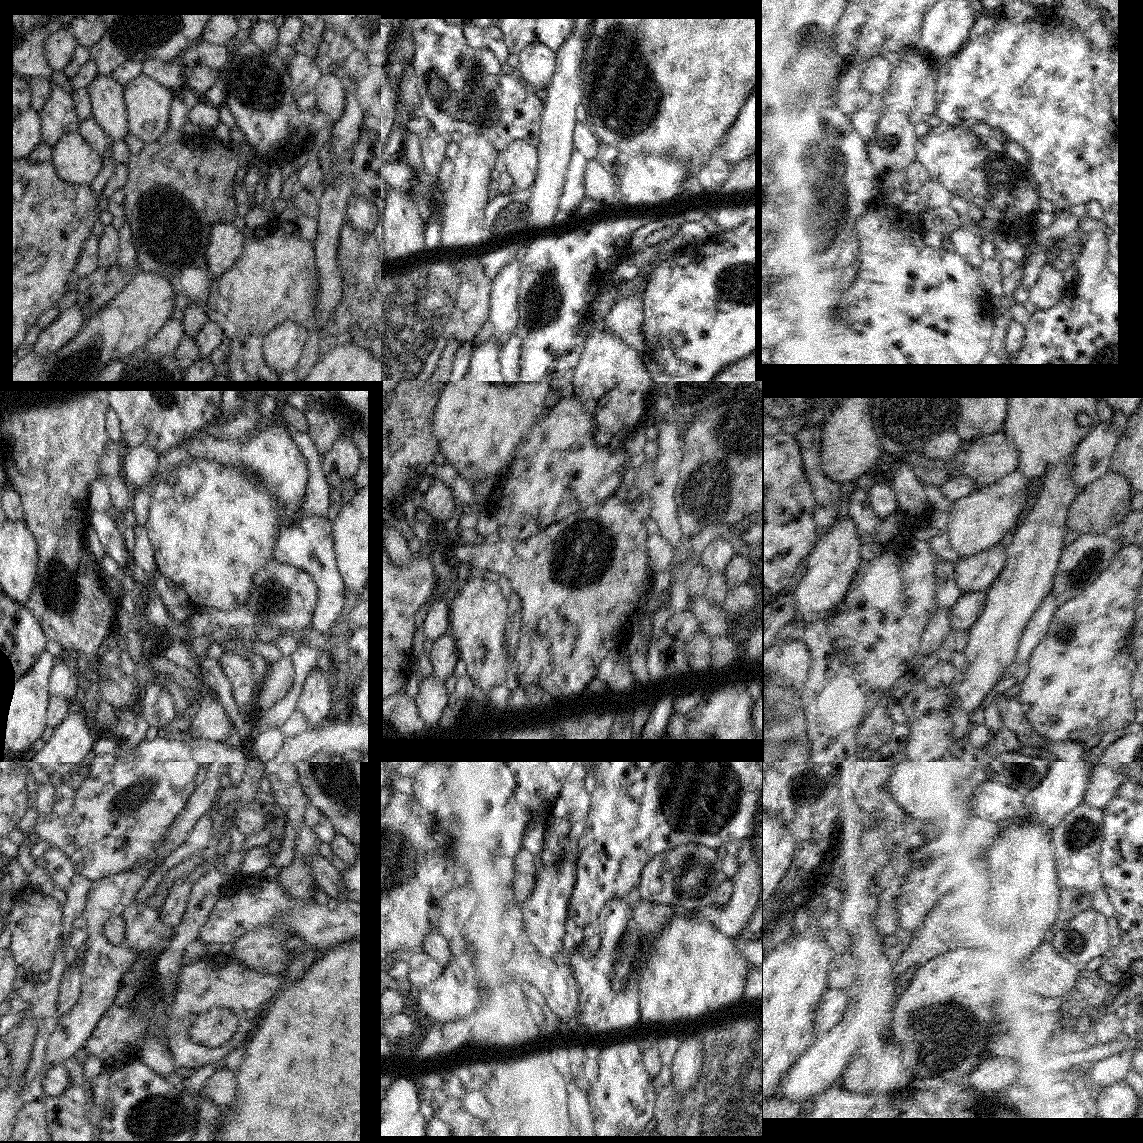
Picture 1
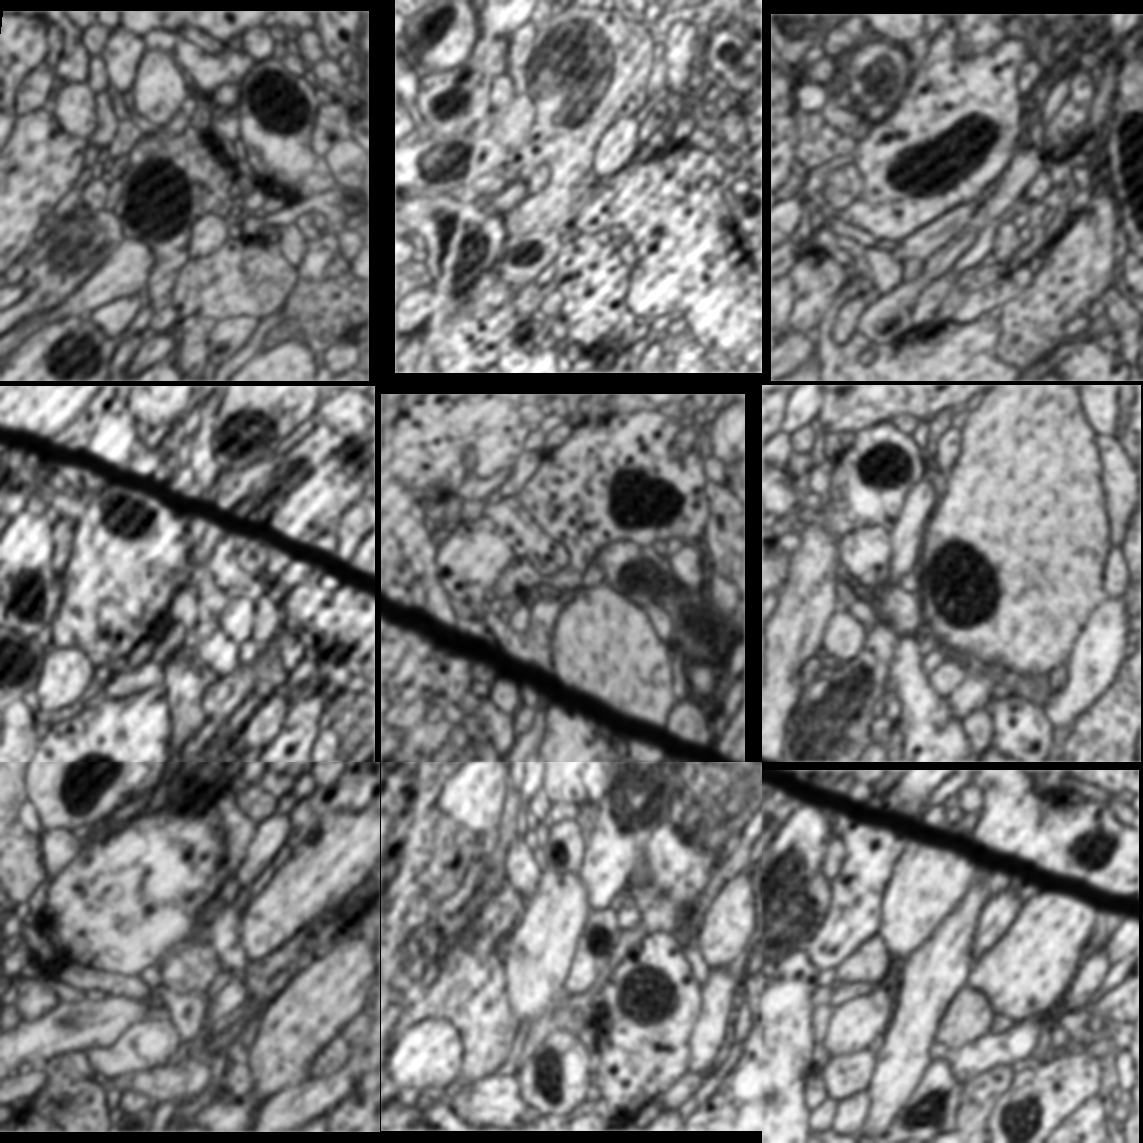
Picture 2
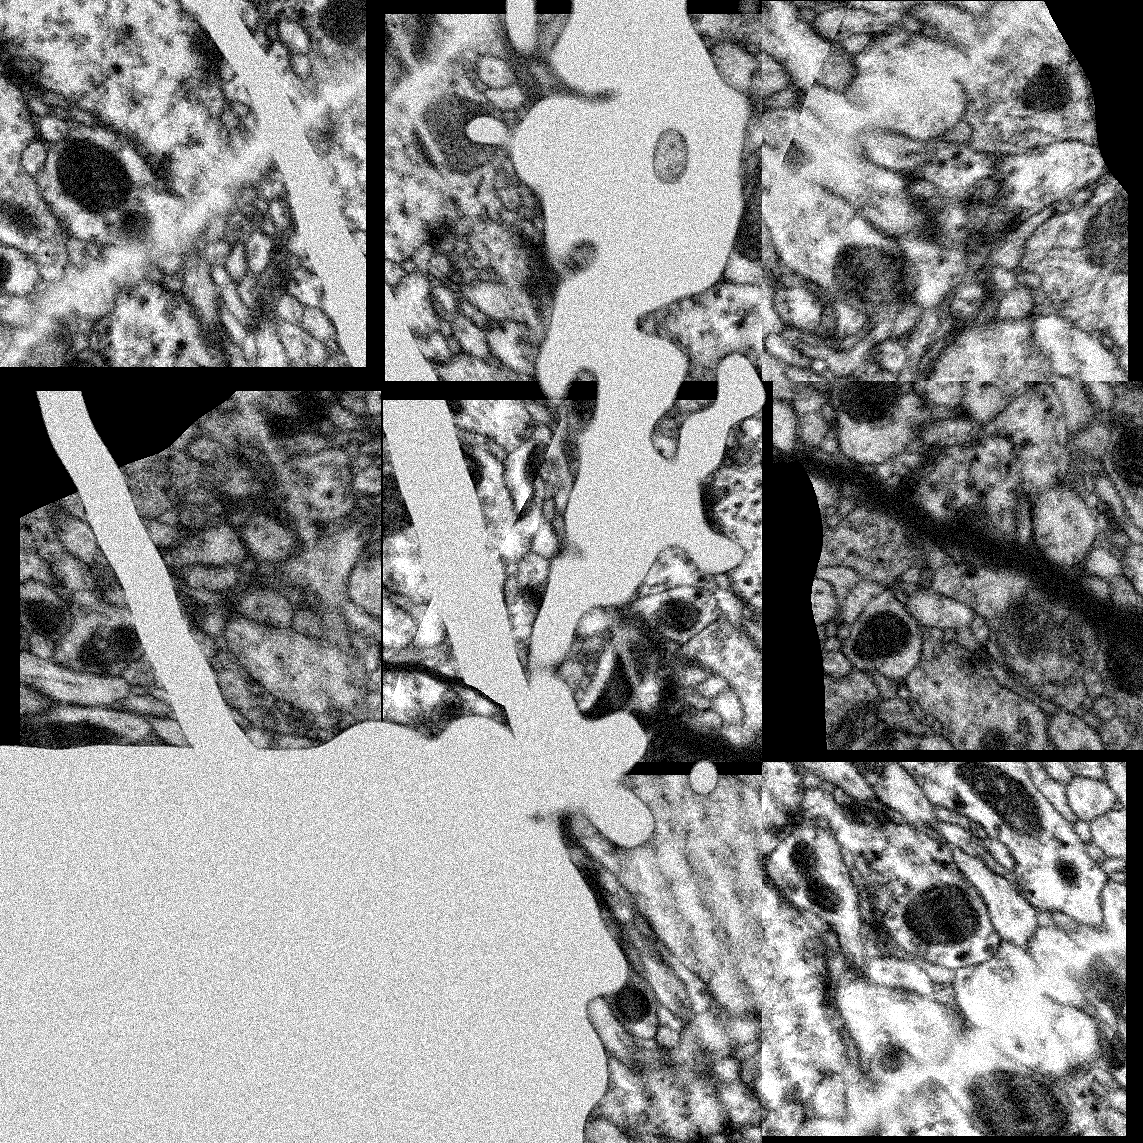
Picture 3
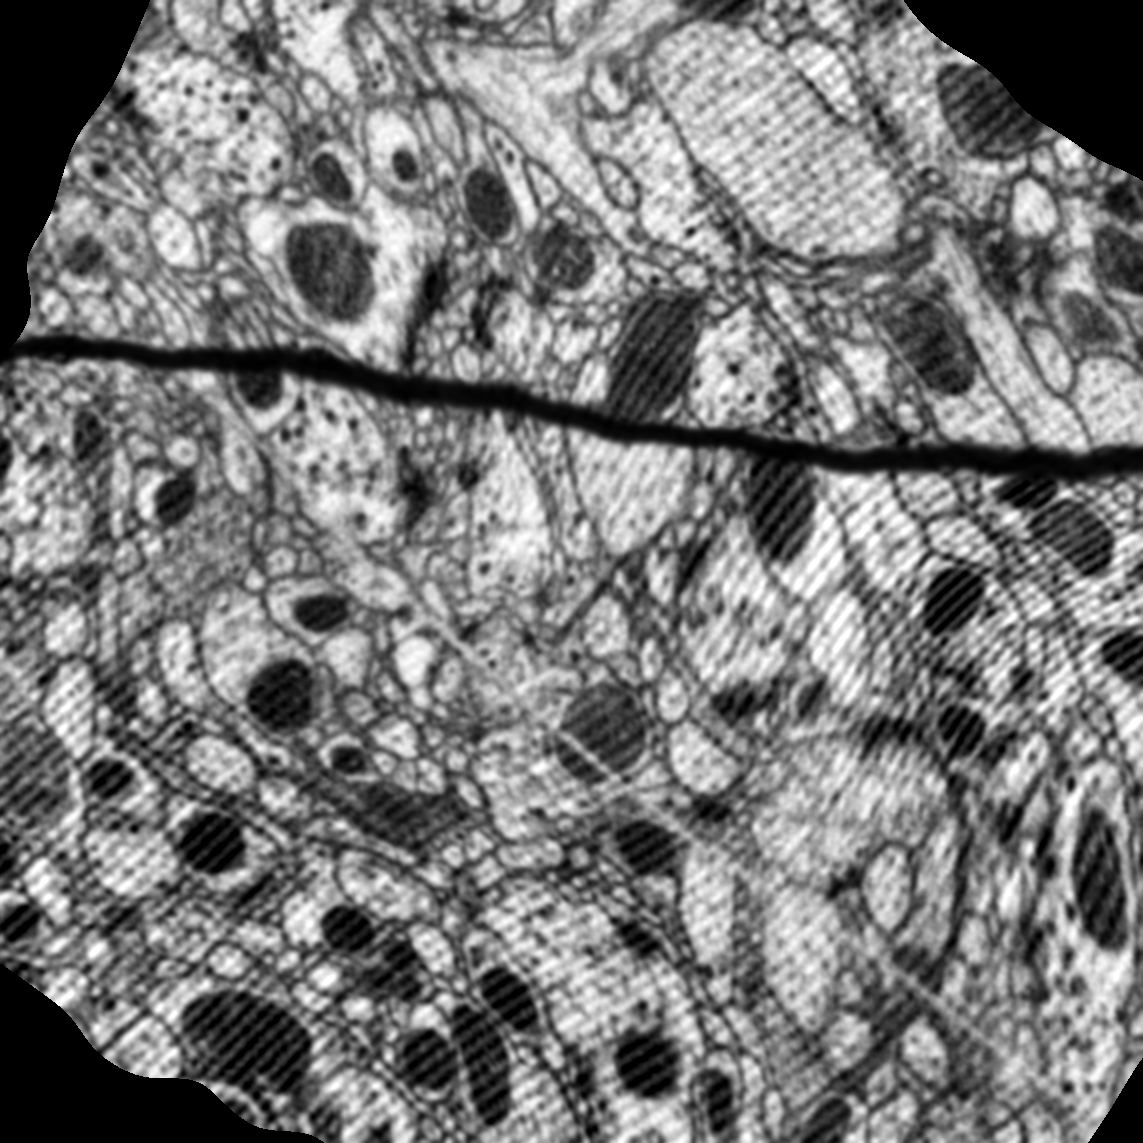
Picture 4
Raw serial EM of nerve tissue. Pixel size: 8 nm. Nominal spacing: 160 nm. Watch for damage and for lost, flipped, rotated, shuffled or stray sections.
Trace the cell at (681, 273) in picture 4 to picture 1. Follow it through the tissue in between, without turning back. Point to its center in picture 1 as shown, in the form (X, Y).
(522, 160)

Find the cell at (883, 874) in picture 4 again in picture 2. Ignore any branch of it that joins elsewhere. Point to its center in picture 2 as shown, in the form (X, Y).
(432, 1054)

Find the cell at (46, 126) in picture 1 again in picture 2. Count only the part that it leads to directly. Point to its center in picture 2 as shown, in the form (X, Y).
(73, 65)

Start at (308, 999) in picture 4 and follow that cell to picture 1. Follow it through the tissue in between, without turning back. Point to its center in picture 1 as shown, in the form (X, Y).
(432, 697)

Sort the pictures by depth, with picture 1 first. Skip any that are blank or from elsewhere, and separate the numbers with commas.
1, 2, 3, 4

